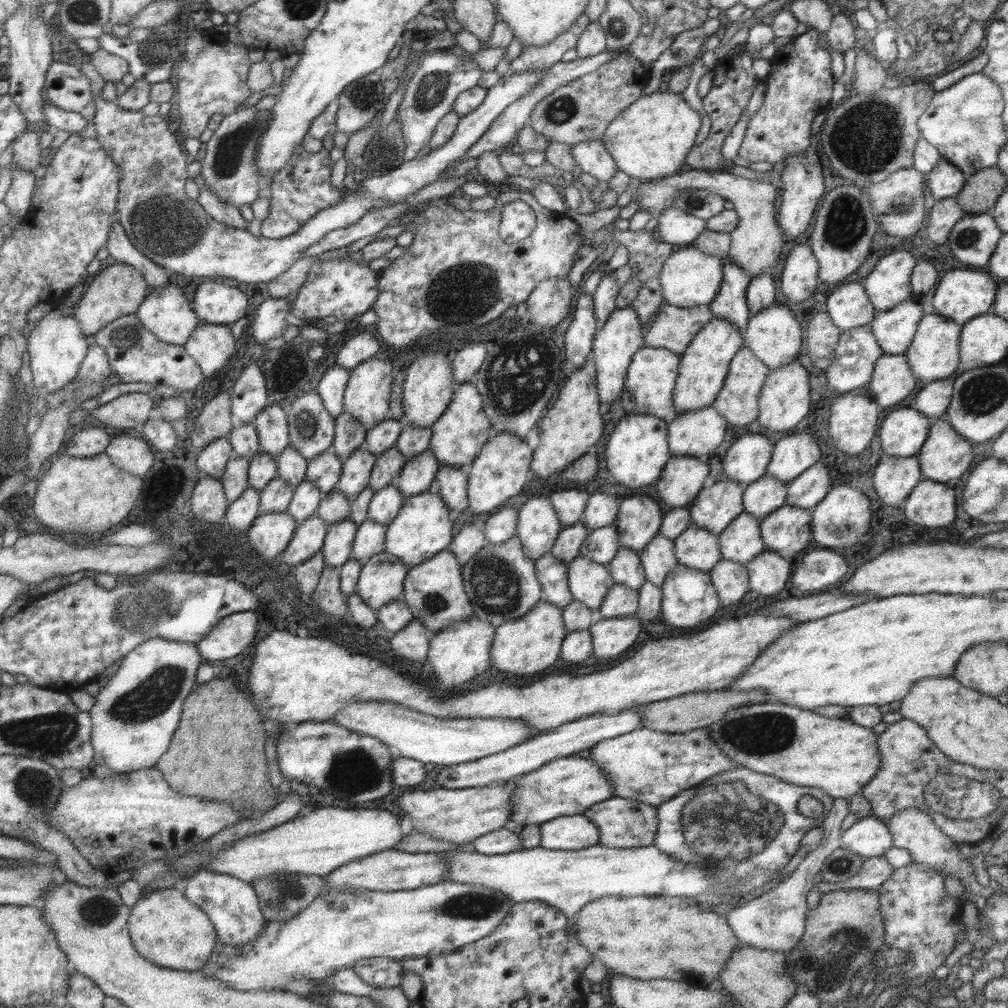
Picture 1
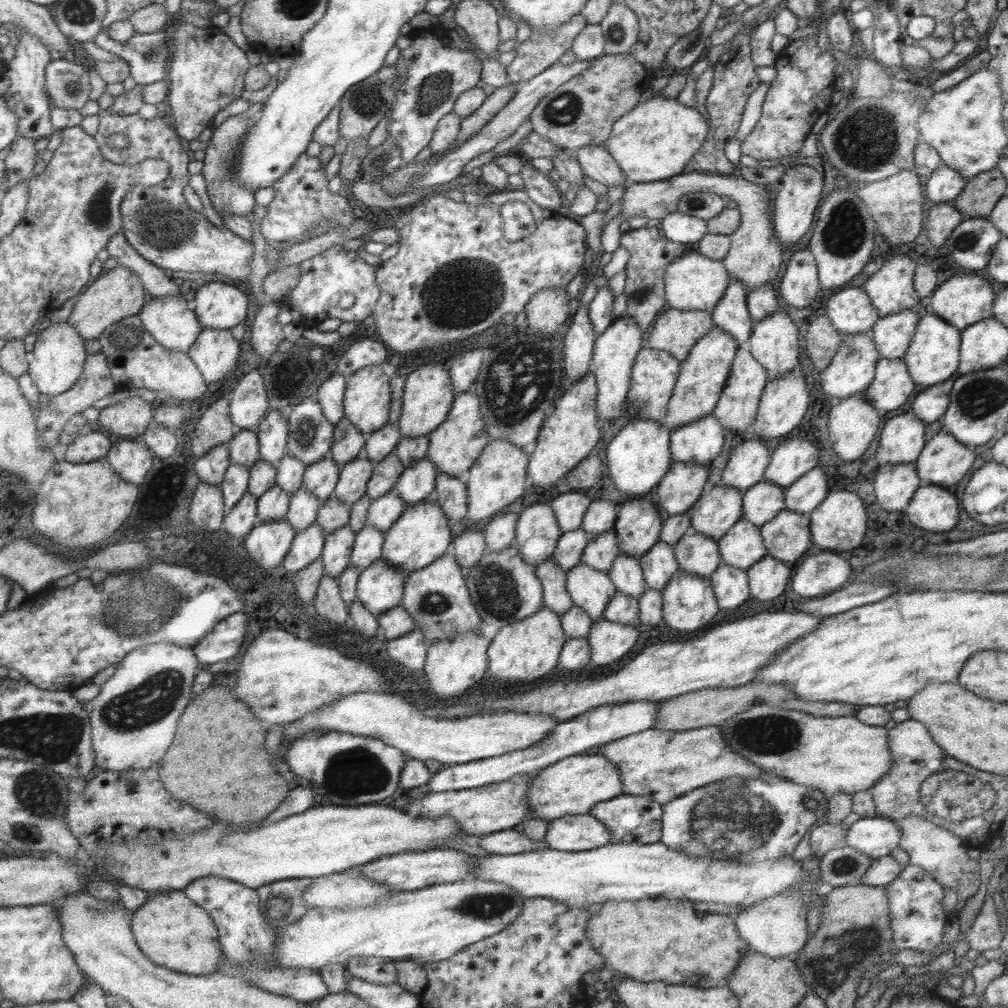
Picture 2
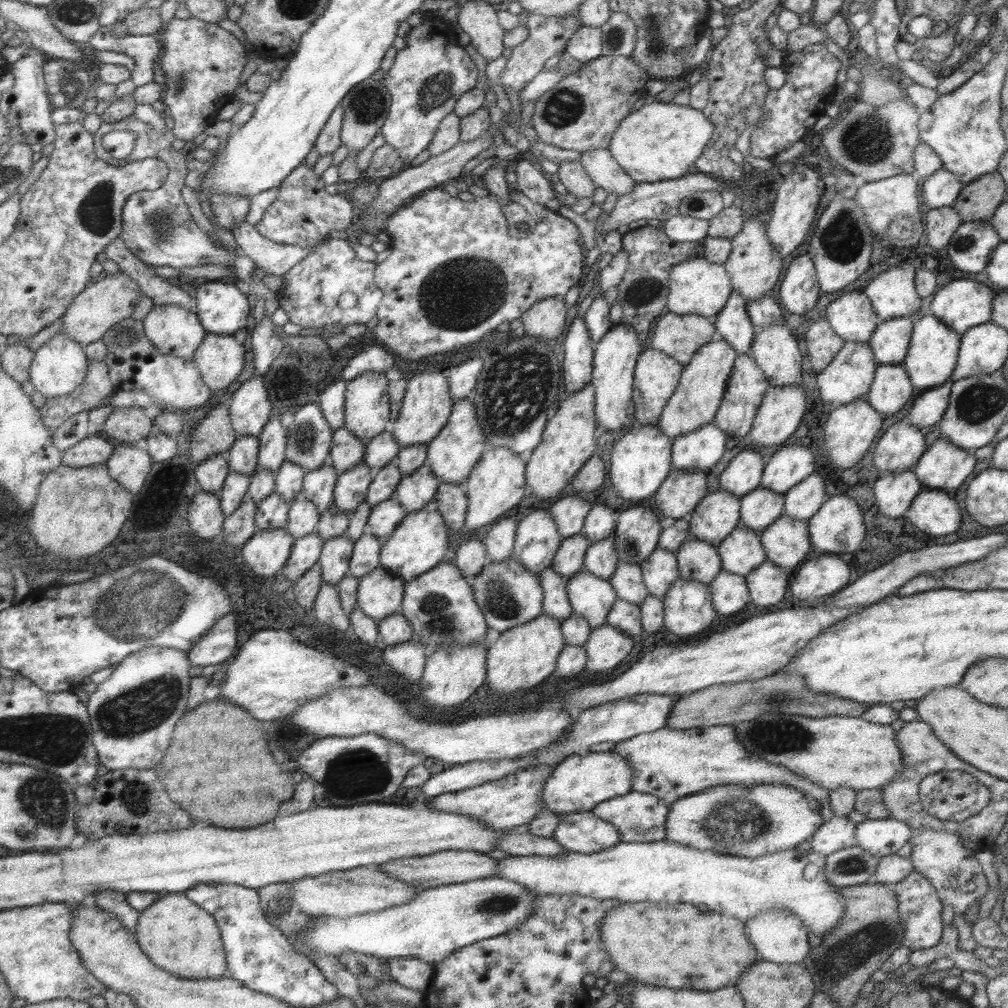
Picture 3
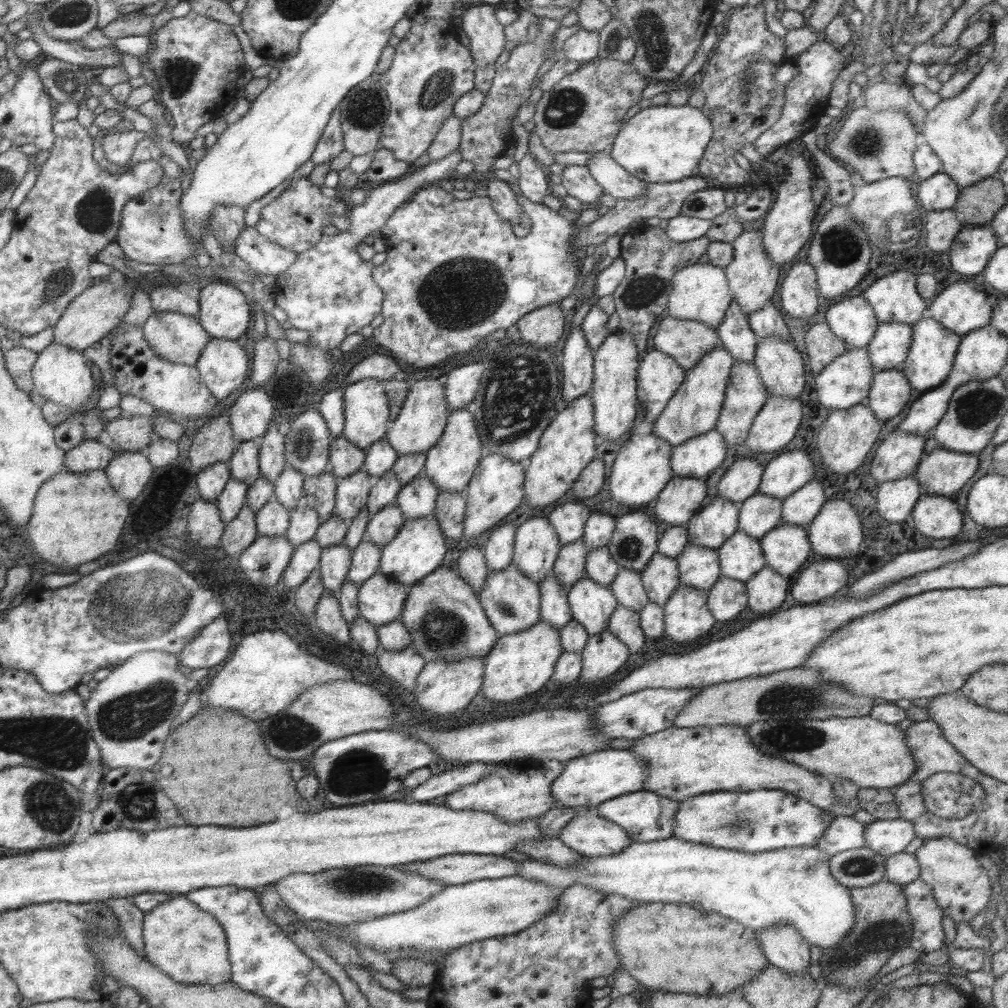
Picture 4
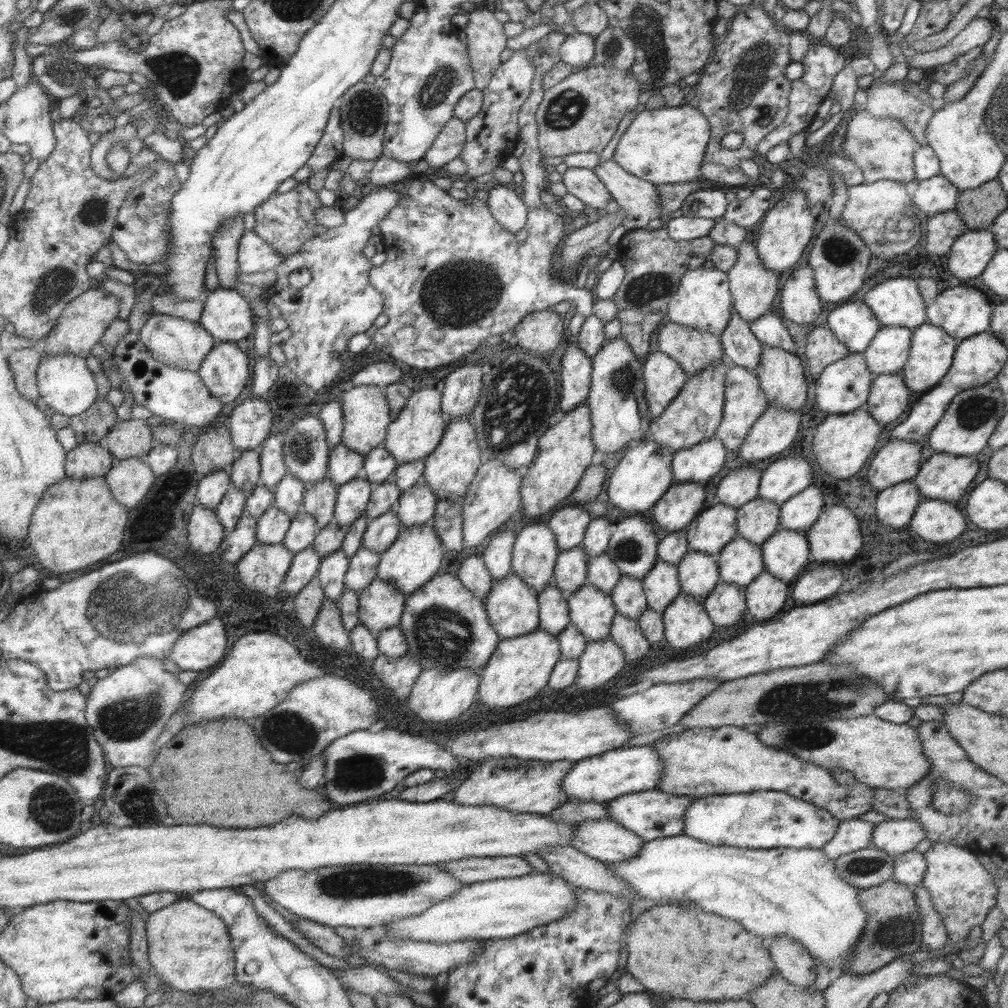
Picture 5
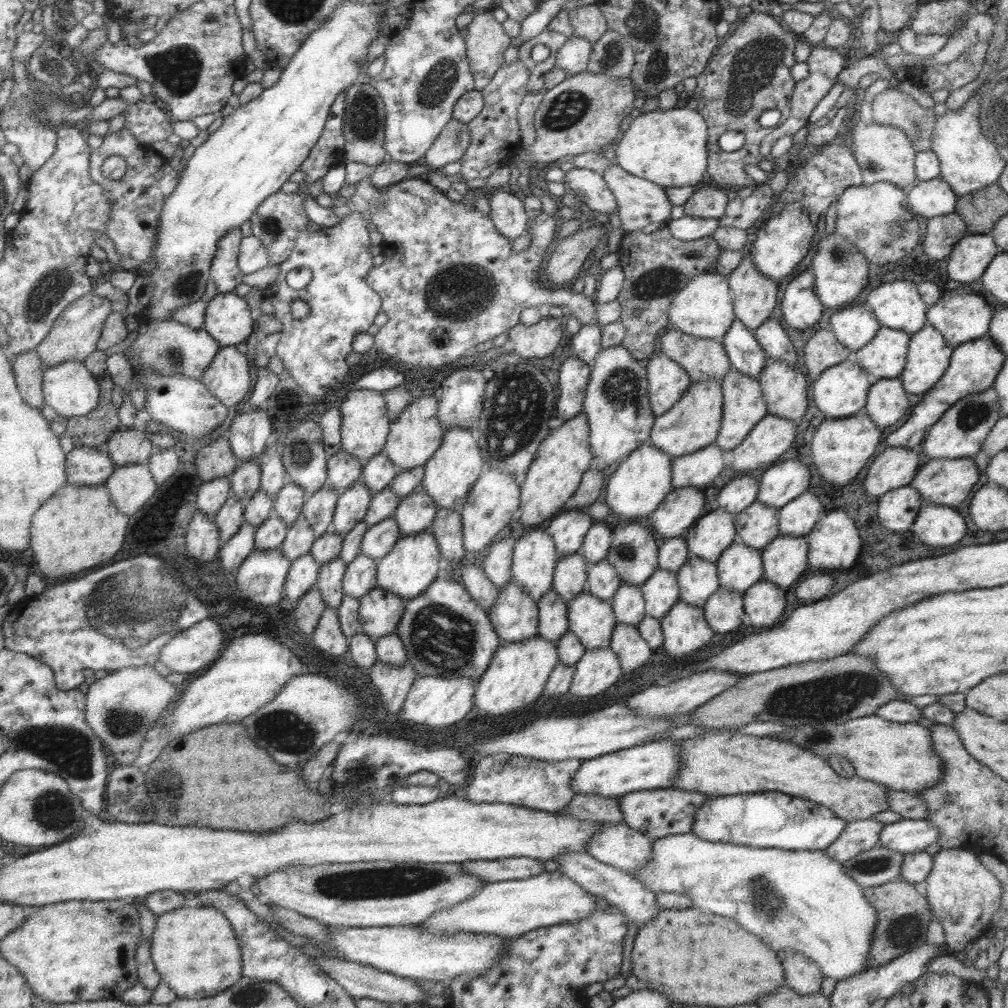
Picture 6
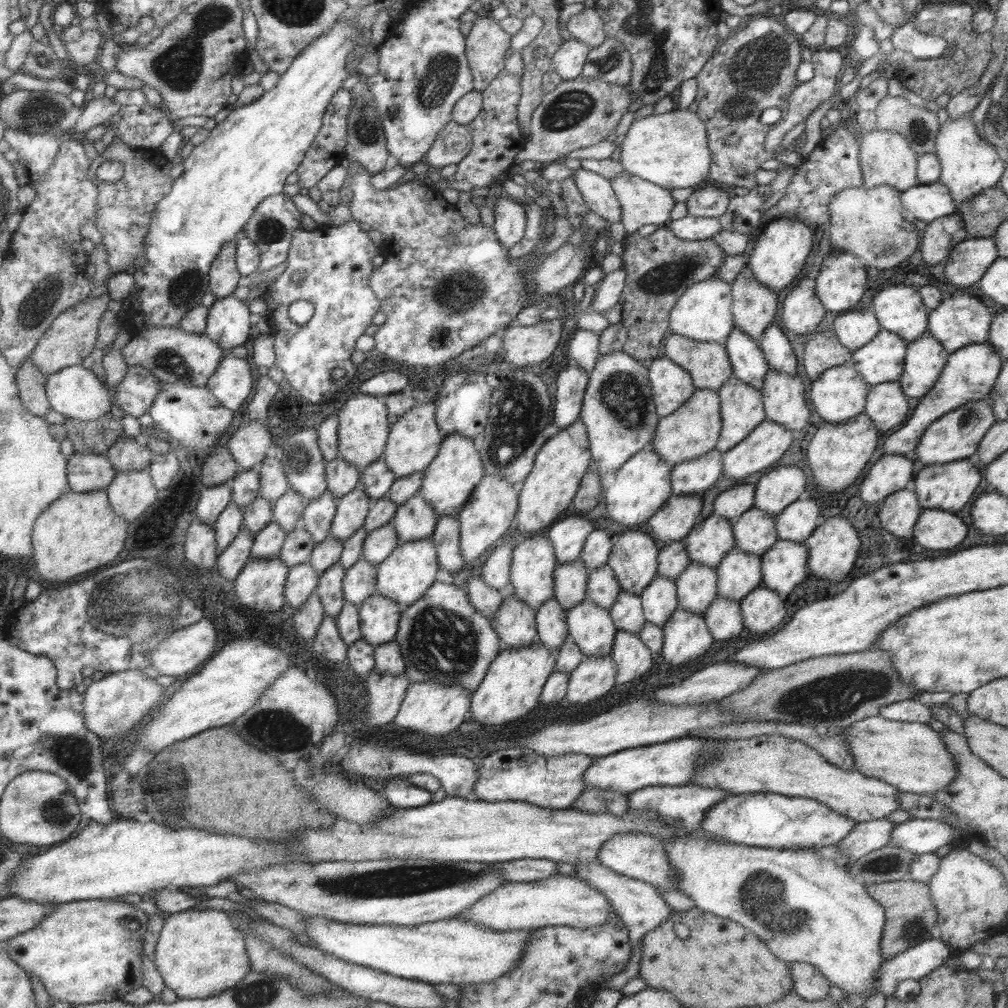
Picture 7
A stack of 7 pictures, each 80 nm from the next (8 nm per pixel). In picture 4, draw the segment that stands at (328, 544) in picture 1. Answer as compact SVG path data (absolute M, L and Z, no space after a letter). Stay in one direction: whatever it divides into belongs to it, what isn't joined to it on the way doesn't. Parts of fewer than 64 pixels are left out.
M343 541L321 549L318 564L320 579L324 588L330 590L335 596L346 580L351 557L352 550L349 550Z

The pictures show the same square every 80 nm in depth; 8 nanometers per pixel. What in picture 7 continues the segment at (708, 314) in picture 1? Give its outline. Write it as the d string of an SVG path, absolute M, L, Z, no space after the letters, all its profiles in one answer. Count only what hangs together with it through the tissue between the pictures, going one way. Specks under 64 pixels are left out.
M669 333L664 338L663 354L689 374L697 389L718 392L719 387L732 377L732 367L722 344Z

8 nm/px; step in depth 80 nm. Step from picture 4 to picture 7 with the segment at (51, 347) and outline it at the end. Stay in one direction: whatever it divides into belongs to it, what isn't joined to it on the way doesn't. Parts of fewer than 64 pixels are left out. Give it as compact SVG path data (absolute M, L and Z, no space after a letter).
M81 364L61 368L61 370L46 376L45 395L49 402L49 409L65 418L93 420L110 412L111 391L107 387L103 387L93 372L86 370Z

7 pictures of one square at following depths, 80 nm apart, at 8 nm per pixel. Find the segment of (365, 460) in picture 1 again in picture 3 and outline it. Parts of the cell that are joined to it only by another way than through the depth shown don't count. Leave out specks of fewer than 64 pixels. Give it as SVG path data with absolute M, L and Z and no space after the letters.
M363 461L341 471L332 494L332 503L336 508L348 514L353 513L357 505L365 500L365 493L372 475L373 470Z

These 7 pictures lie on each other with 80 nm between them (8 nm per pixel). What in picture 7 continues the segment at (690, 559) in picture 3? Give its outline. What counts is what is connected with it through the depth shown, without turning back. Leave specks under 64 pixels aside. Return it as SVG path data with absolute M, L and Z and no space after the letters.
M690 562L675 578L678 606L703 616L707 605L718 594L716 572L714 568Z

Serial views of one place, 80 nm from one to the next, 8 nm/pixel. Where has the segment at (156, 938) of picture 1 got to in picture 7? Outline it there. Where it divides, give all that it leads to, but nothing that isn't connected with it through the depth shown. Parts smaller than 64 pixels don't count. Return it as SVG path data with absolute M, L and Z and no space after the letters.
M189 908L183 912L169 913L169 916L163 919L152 961L165 987L171 989L179 999L200 999L221 994L233 988L250 971L242 931L231 922L227 913L219 910Z

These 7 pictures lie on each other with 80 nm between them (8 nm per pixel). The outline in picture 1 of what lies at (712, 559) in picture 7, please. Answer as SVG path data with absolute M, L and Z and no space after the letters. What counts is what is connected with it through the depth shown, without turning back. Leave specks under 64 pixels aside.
M723 476L712 485L703 486L688 505L692 524L718 535L743 512L745 487Z

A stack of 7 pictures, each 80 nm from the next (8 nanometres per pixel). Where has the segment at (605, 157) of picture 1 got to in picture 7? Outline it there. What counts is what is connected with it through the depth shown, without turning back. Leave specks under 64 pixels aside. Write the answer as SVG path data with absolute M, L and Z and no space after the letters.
M627 171L620 173L613 176L609 183L621 209L620 222L625 234L631 234L645 224L666 225L675 204L670 191L629 175Z

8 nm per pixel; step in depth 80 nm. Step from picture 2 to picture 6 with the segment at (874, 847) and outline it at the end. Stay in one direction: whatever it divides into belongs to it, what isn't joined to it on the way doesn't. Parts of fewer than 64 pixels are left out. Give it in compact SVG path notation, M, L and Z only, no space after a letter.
M924 818L919 820L899 819L884 823L879 833L877 846L905 855L923 852L926 846L937 842L937 829Z

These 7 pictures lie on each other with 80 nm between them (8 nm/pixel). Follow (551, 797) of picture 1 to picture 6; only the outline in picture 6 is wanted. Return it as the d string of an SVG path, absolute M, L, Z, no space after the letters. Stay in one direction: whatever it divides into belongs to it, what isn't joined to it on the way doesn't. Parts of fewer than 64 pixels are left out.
M661 739L661 740L647 740L643 744L638 744L632 746L631 748L624 748L615 752L610 752L609 754L604 754L589 760L581 761L580 767L570 776L570 789L579 794L596 794L597 796L615 796L627 794L628 792L635 792L641 790L653 790L655 788L667 788L670 786L670 782L674 779L674 774L678 772L678 748L676 746L681 742L681 740L671 740L671 739Z

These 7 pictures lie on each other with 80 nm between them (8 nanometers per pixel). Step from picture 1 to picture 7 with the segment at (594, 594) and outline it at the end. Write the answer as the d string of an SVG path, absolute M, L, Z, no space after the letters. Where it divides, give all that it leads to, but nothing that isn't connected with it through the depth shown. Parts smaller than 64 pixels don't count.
M585 598L566 610L568 637L573 640L583 656L610 654L615 625L606 608Z

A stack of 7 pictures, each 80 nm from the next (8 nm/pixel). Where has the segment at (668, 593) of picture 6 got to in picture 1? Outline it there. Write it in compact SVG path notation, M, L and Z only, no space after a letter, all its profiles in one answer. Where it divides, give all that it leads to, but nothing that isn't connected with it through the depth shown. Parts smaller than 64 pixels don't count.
M655 533L651 540L644 544L639 551L639 557L644 577L658 587L678 563L674 555L673 541L661 533Z

